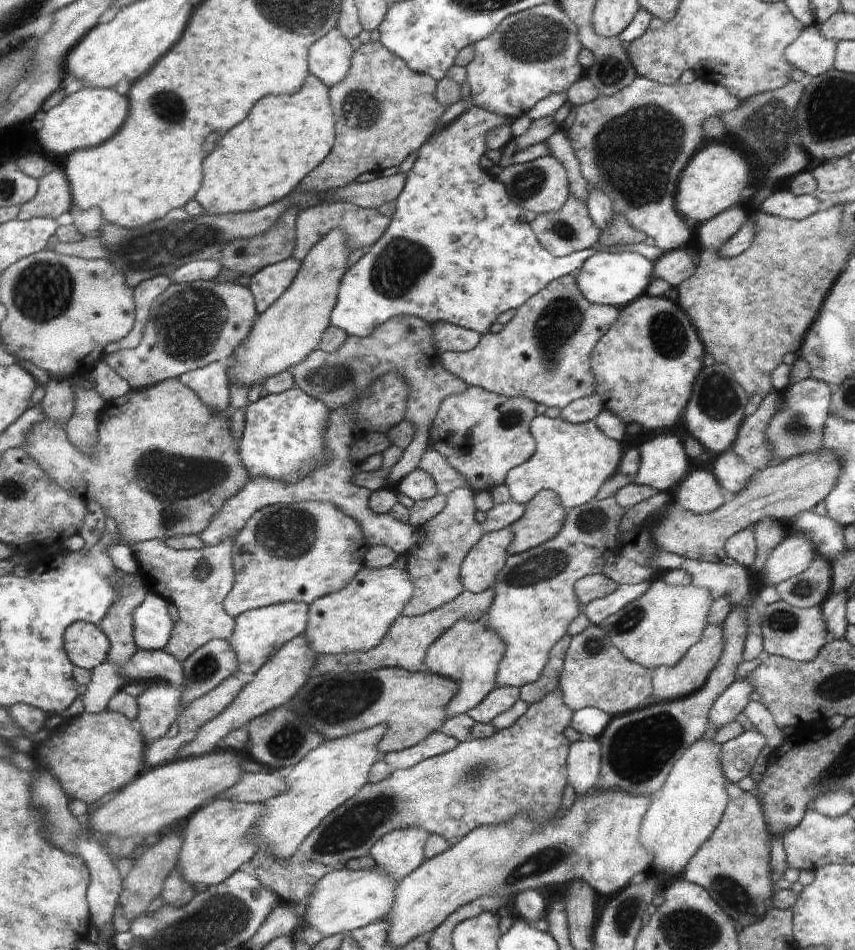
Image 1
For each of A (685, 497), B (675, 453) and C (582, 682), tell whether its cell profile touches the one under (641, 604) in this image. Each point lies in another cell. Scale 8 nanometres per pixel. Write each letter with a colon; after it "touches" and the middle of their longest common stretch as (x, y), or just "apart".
A: apart
B: apart
C: touches (623, 652)

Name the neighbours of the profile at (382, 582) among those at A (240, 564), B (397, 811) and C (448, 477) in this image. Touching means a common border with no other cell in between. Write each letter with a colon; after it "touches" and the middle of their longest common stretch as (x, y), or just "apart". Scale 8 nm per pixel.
A: touches (339, 589)
B: apart
C: apart

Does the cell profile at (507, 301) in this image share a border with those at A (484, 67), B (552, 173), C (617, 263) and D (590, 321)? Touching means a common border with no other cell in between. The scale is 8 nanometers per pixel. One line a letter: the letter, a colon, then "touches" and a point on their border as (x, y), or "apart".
A: touches (488, 110)
B: touches (515, 202)
C: touches (585, 261)
D: touches (544, 287)

